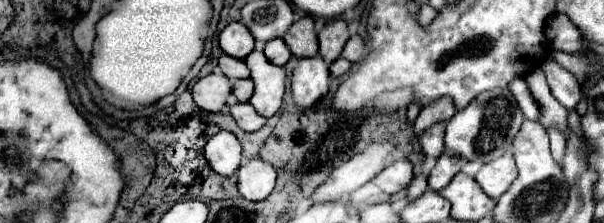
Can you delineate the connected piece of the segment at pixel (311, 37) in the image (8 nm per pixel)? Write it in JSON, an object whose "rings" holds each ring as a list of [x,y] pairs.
{"rings":[[[312,17],[298,19],[284,35],[284,43],[296,57],[314,57],[318,53],[318,37],[314,29],[314,19]]]}

